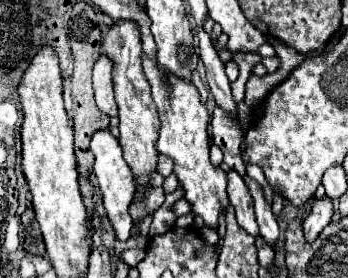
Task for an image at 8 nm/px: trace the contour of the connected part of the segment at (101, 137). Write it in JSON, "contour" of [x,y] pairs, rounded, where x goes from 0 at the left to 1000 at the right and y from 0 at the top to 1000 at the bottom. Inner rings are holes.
{"contour":[[[290,468],[279,482],[267,482],[261,496],[261,540],[273,554],[273,597],[267,597],[267,619],[284,647],[284,676],[290,676],[290,698],[302,698],[302,755],[307,755],[307,777],[336,835],[336,863],[359,871],[376,842],[376,777],[371,777],[371,741],[376,741],[376,719],[382,719],[382,683],[388,683],[388,662],[382,662],[382,626],[376,626],[376,604],[359,590],[353,576],[353,547],[348,547],[348,525],[342,525],[342,504],[313,475],[313,468]]]}

